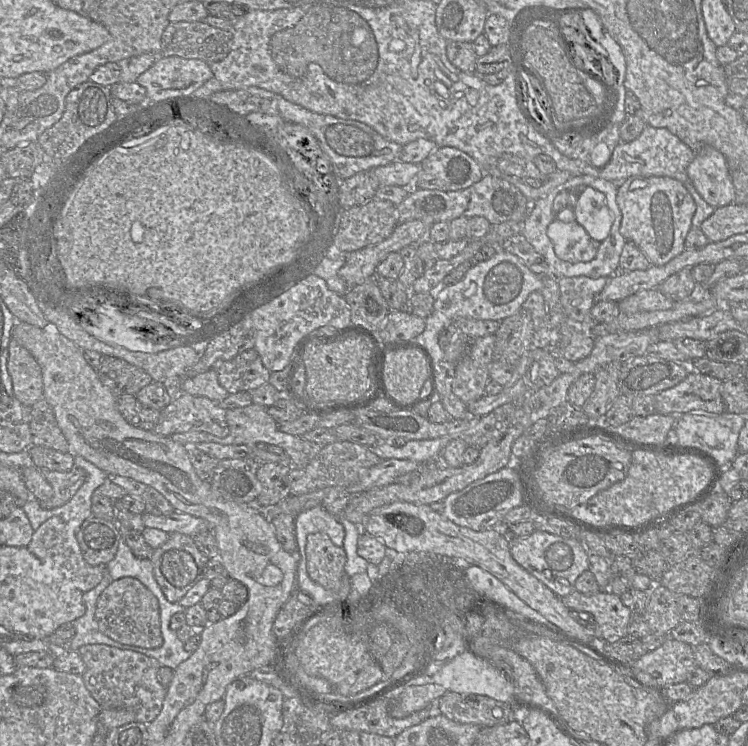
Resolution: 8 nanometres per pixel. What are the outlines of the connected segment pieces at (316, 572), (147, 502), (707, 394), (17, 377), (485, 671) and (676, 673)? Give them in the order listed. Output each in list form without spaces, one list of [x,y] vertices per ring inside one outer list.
[[[312,533],[306,543],[307,572],[315,583],[338,591],[345,574],[346,553],[333,544],[325,533]]]
[[[119,475],[109,476],[109,479],[124,489],[126,494],[141,501],[145,506],[145,512],[149,514],[161,516],[169,515],[175,511],[159,491],[146,484]]]
[[[691,371],[679,384],[655,395],[656,413],[678,415],[678,417],[695,411],[721,414],[726,411],[721,395],[722,384],[722,381],[714,377]]]
[[[13,337],[9,342],[8,372],[14,396],[25,407],[31,408],[44,398],[41,367],[33,356]]]
[[[466,650],[428,677],[430,683],[459,694],[477,694],[510,705],[515,703],[512,682],[500,669]]]
[[[669,638],[628,667],[639,683],[661,690],[668,685],[685,682],[697,663],[691,645]]]

